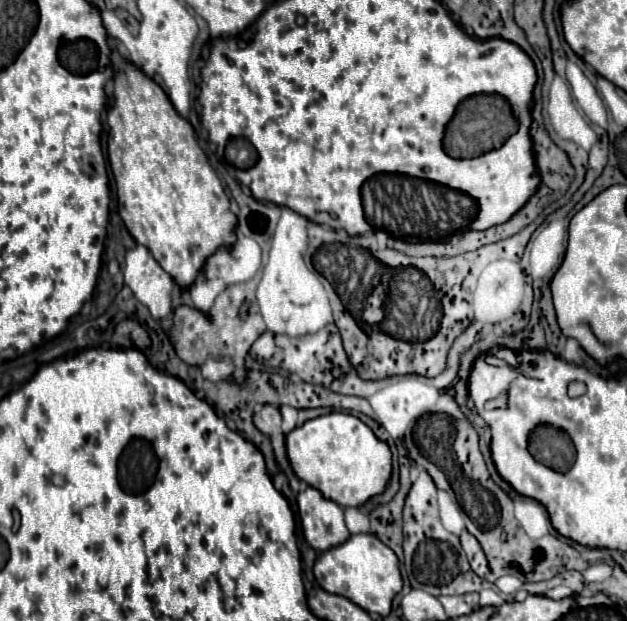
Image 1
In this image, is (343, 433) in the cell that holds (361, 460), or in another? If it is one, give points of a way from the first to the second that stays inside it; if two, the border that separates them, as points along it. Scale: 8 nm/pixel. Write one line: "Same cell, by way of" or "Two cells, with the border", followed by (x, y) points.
Same cell, by way of (348, 447)

